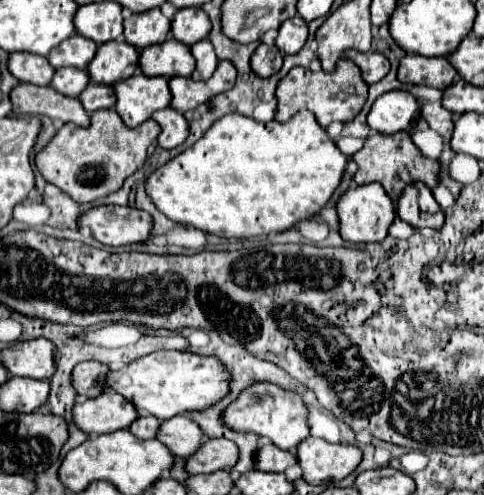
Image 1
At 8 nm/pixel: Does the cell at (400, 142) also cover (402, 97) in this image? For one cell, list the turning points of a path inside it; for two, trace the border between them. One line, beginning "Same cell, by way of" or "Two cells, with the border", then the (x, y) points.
Two cells, with the border (372, 132), (385, 135), (396, 134), (396, 132), (403, 131), (410, 132)

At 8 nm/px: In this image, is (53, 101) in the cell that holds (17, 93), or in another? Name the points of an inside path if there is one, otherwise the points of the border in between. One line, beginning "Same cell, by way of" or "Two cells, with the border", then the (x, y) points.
Same cell, by way of (35, 99)

